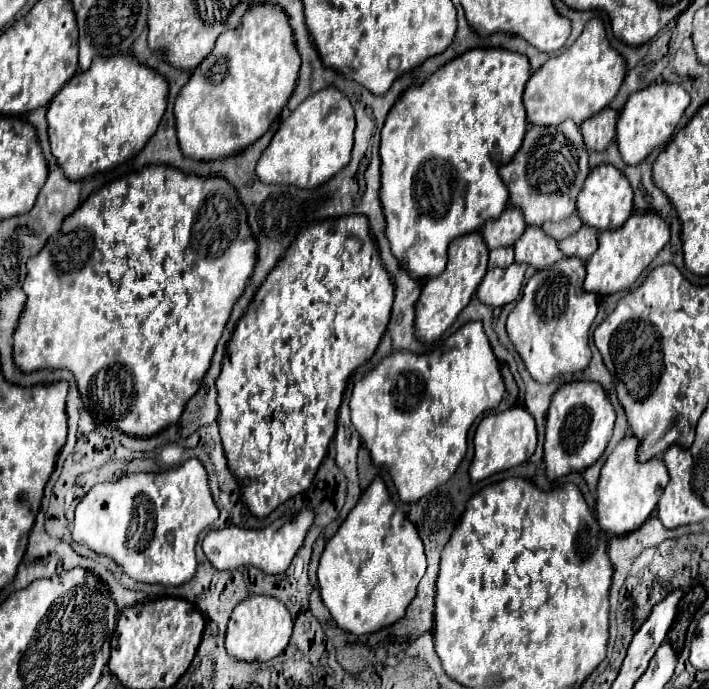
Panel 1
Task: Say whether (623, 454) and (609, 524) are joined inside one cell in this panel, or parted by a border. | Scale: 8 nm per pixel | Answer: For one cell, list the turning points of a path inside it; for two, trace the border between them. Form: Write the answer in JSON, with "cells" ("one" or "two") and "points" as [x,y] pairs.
{"cells":"one","points":[[616,469]]}

